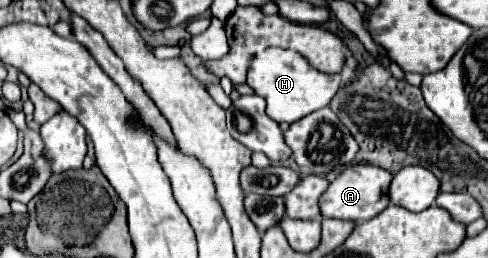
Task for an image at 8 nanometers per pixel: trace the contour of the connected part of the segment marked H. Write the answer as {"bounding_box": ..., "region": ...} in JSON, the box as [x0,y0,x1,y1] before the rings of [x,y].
{"bounding_box":[247,48,341,124],"region":[[[267,48],[261,54],[257,54],[251,60],[249,72],[247,72],[247,84],[255,90],[257,96],[265,98],[267,102],[267,114],[275,122],[287,122],[293,124],[301,120],[303,116],[325,108],[329,100],[335,96],[335,92],[341,86],[339,74],[321,74],[315,68],[307,64],[307,60],[293,52],[283,48]]]}

